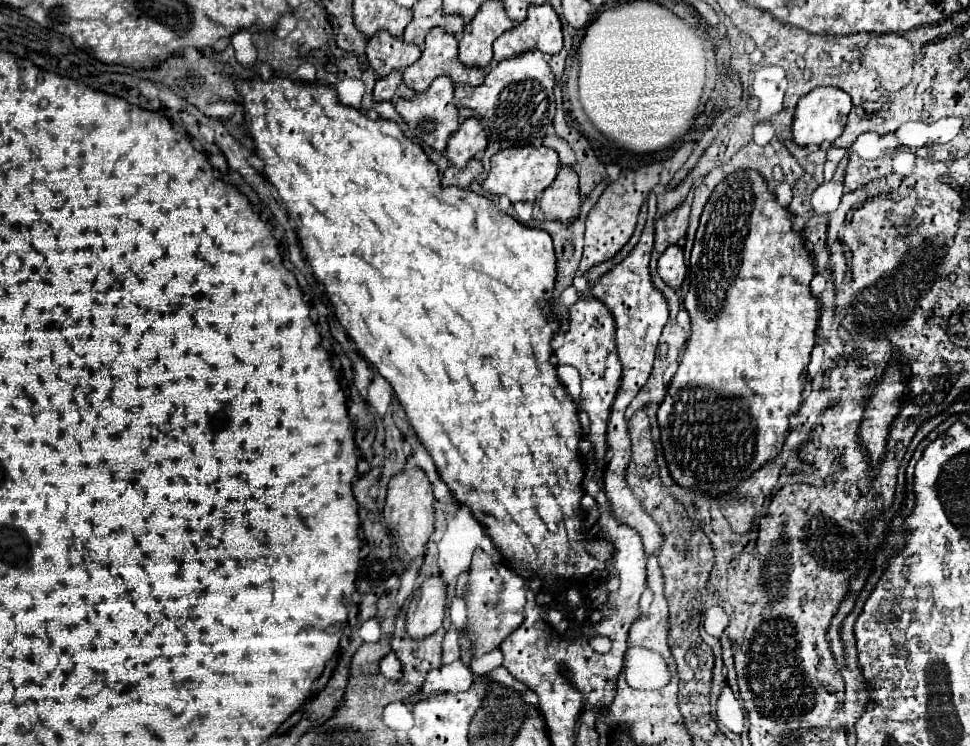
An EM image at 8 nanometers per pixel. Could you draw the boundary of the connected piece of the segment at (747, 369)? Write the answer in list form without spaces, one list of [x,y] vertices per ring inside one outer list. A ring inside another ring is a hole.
[[[738,169],[730,173],[726,179],[722,179],[714,191],[710,193],[708,203],[704,205],[702,217],[700,217],[700,227],[696,231],[696,241],[690,257],[690,287],[688,295],[684,299],[684,307],[690,313],[692,319],[692,335],[688,339],[684,357],[678,365],[676,375],[672,377],[666,397],[658,407],[658,425],[660,425],[660,439],[662,439],[662,449],[668,461],[668,469],[672,479],[680,487],[692,487],[700,489],[704,493],[710,493],[714,497],[726,495],[732,487],[740,485],[744,479],[748,479],[758,467],[768,463],[770,459],[776,459],[780,453],[786,433],[790,429],[788,417],[790,413],[798,411],[802,403],[802,389],[806,381],[806,367],[810,363],[810,351],[816,345],[816,325],[818,325],[818,301],[810,293],[810,281],[816,275],[814,271],[814,261],[810,257],[810,251],[806,249],[804,237],[792,229],[792,215],[786,207],[782,207],[764,181],[764,177],[754,171],[754,169]]]

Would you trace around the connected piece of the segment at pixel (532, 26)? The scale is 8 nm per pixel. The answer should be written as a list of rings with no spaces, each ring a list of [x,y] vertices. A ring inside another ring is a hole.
[[[530,5],[526,21],[506,31],[494,43],[494,61],[510,59],[520,53],[538,49],[546,55],[554,55],[562,49],[562,27],[552,5]]]

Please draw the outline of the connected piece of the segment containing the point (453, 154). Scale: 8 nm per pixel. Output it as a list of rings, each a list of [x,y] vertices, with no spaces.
[[[470,117],[450,137],[446,147],[446,157],[452,165],[456,165],[458,169],[464,169],[466,163],[472,157],[480,155],[480,151],[484,151],[486,147],[488,147],[488,139],[482,129],[482,123],[476,117]]]

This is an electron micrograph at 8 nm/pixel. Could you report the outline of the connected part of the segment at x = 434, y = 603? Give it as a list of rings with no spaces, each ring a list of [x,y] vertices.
[[[428,577],[414,593],[406,613],[406,631],[410,637],[424,639],[434,633],[444,621],[446,607],[446,583],[442,577]]]

